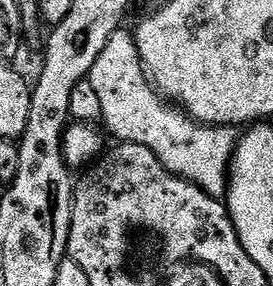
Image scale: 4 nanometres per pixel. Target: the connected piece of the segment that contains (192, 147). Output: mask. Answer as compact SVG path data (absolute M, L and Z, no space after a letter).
M120 31L113 35L113 39L109 39L105 51L101 51L101 55L97 55L97 63L93 63L93 71L89 79L101 99L104 122L109 123L115 117L115 125L119 129L147 129L151 125L151 120L155 117L155 141L153 140L151 145L153 155L157 155L161 164L175 177L184 177L186 181L193 182L197 187L201 187L201 191L208 193L210 197L226 198L231 159L235 156L235 146L237 144L236 126L200 125L178 104L167 99L159 99L159 102L155 105L157 90L149 80L142 63L139 62L139 52L135 46L135 38L130 32Z

